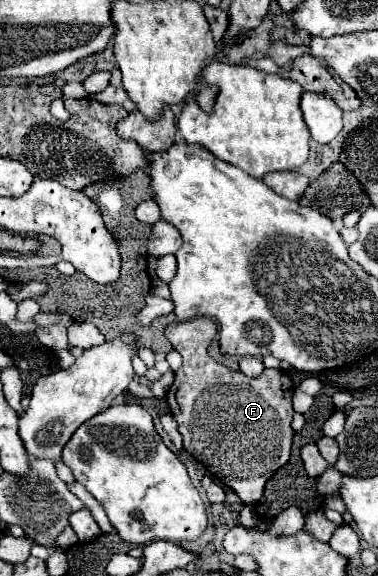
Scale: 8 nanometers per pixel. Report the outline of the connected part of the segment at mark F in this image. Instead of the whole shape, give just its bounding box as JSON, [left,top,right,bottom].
[164,317,294,505]

